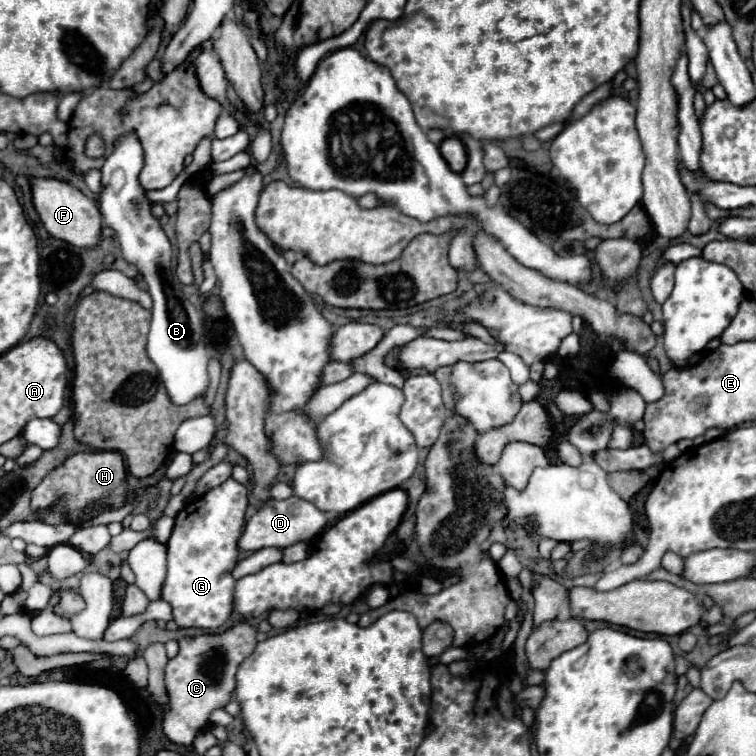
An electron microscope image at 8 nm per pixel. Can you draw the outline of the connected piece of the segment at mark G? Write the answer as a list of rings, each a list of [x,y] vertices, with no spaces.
[[[227,479],[223,485],[187,503],[175,517],[175,527],[167,541],[167,579],[161,589],[161,599],[171,605],[173,621],[179,627],[215,629],[231,615],[235,595],[231,571],[239,557],[235,541],[239,541],[241,525],[245,523],[245,509],[247,489]]]

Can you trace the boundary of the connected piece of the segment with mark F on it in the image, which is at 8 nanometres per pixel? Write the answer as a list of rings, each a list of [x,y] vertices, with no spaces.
[[[33,177],[29,179],[31,185],[31,199],[33,199],[33,207],[43,223],[43,227],[47,229],[47,233],[55,239],[61,239],[69,245],[75,247],[95,247],[101,239],[101,213],[95,201],[91,201],[89,197],[85,197],[79,189],[75,189],[73,185],[59,181],[59,179],[51,179],[51,177]]]

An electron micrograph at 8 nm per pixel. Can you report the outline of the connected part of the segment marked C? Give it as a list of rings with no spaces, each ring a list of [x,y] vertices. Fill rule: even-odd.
[[[247,621],[235,623],[223,633],[201,633],[179,639],[179,653],[165,667],[169,709],[163,713],[163,733],[175,745],[189,747],[191,741],[209,725],[209,715],[233,699],[235,673],[257,645],[257,629]]]

